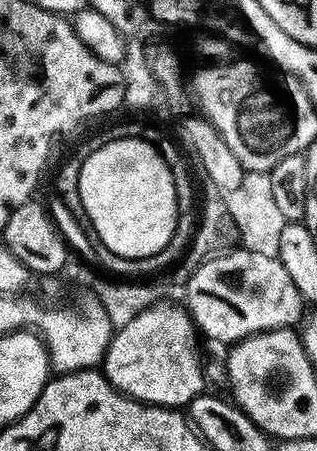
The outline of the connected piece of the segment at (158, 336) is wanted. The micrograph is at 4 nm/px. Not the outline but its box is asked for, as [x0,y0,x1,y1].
[100,301,208,409]

